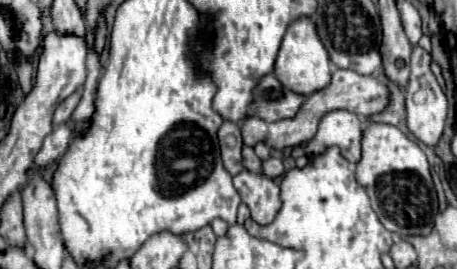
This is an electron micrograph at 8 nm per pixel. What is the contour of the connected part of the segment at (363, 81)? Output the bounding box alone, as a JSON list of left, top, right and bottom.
[240,69,388,149]

